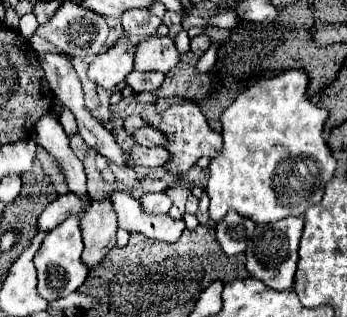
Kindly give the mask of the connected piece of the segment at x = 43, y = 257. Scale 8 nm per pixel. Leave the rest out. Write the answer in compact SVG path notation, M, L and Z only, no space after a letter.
M83 211L79 215L73 215L69 217L65 223L61 223L59 227L55 227L53 231L47 233L45 241L41 243L39 251L35 253L35 267L37 267L37 291L39 295L45 299L45 301L55 301L55 299L61 299L73 291L77 291L83 281L87 279L87 273L89 273L89 267L81 261L81 251L83 251L83 241L81 241L81 229L79 229L79 219L81 219Z

